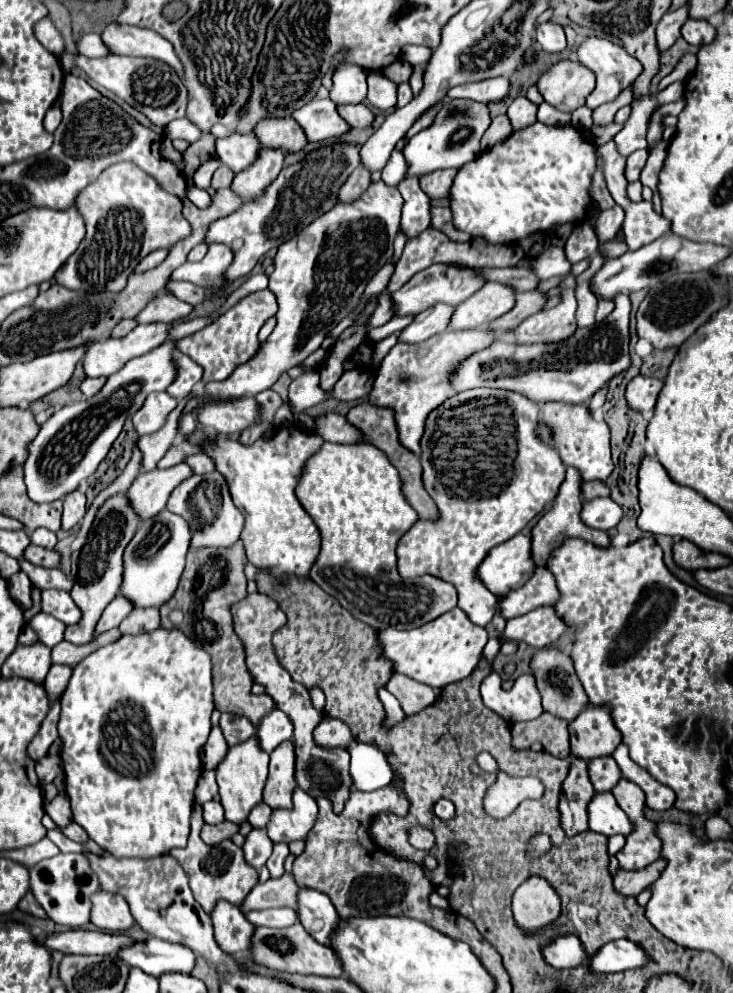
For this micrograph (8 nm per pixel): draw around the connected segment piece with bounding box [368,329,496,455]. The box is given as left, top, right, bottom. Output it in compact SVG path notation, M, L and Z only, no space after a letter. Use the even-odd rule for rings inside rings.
M470 329L470 331L444 331L428 341L418 345L396 343L390 353L384 357L382 367L378 369L374 387L368 399L374 405L388 405L396 411L396 425L400 443L412 453L420 453L420 437L424 433L424 421L432 409L442 405L456 391L450 387L450 371L454 365L468 355L486 349L496 339L496 333L490 329Z

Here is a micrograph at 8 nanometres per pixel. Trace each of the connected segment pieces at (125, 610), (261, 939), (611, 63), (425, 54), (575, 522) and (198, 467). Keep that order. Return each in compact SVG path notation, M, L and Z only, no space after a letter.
M120 593L114 597L114 601L104 609L102 613L102 619L96 627L96 635L100 635L102 631L108 631L112 627L118 627L120 621L132 611L132 601L124 601L124 597L120 597Z
M300 923L282 927L282 929L256 927L254 935L252 935L250 955L252 955L252 961L256 961L258 965L264 965L264 967L276 969L276 971L300 973L300 975L326 975L326 977L342 975L342 969L340 969L340 963L338 963L334 951L330 947L314 941Z
M588 37L580 43L578 51L578 61L588 67L594 75L596 75L596 89L590 93L590 97L586 99L586 107L594 109L602 103L608 103L608 101L614 101L632 81L636 81L636 77L642 73L640 69L640 61L636 61L636 57L630 57L626 53L626 49L616 43L616 41L610 41L610 39L598 39L598 37Z
M406 45L404 49L402 49L402 59L404 61L408 61L412 67L416 67L416 65L420 65L420 67L424 67L426 63L428 63L428 59L430 59L430 49L428 47L416 47L416 45Z
M568 467L566 469L566 479L564 483L560 485L560 493L558 497L554 499L554 505L552 509L536 523L536 527L532 529L532 557L536 561L536 565L540 567L546 567L546 561L550 561L550 555L554 549L558 549L566 539L584 539L584 541L590 541L598 547L610 547L610 537L606 531L598 531L598 529L592 529L588 525L584 525L584 521L580 519L580 509L582 509L582 493L580 493L580 483L582 483L582 477L580 473L574 469L574 467Z
M202 453L200 455L194 455L194 457L188 457L186 463L194 469L194 473L210 473L210 471L216 469L214 459L208 457L208 455L202 455Z

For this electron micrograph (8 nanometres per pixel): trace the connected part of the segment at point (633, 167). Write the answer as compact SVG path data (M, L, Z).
M646 149L634 151L628 157L628 163L626 163L626 177L628 177L628 181L636 181L640 177L640 171L644 169L646 159L648 159L648 151Z

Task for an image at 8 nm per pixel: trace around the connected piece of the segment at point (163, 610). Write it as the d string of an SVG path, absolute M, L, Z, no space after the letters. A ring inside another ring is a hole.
M236 541L236 545L232 545L230 549L222 549L222 547L204 547L204 549L190 549L190 551L188 551L188 563L186 563L186 569L184 569L184 573L182 573L182 579L180 579L178 591L174 593L174 605L172 605L172 599L170 599L170 601L166 601L166 603L164 603L162 607L160 607L160 615L162 615L162 627L164 627L164 629L172 629L172 627L178 627L178 629L182 629L182 631L186 633L186 637L188 637L188 639L192 639L194 643L198 643L198 645L200 645L202 649L206 649L206 651L210 653L210 657L212 657L212 681L214 681L214 703L216 703L216 709L220 709L220 711L230 711L230 713L236 713L236 715L244 715L244 717L246 717L246 719L250 719L250 721L252 721L252 725L256 727L256 725L260 725L260 717L264 717L264 713L270 713L270 711L274 711L274 709L276 709L276 703L272 703L272 697L266 697L266 693L264 693L264 695L254 695L254 693L252 693L252 685L254 685L254 679L252 679L252 675L248 673L248 667L246 667L246 661L244 661L244 645L242 645L242 641L240 641L238 637L234 637L234 627L232 627L232 613L230 613L230 607L232 607L232 605L234 605L236 601L242 601L242 599L246 597L246 575L244 575L244 567L246 567L246 561L248 561L248 559L246 559L246 553L244 553L244 545L242 545L242 541ZM172 607L176 607L176 609L180 609L180 611L182 611L182 613L180 613L180 617L176 617L176 619L174 619L174 615L172 615Z

